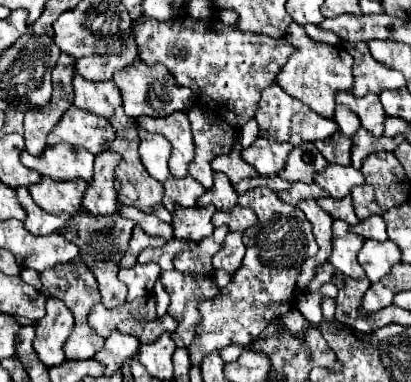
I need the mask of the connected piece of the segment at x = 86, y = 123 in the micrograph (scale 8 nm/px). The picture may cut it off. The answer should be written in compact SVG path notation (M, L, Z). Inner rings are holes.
M74 106L66 110L60 124L48 134L50 146L66 142L78 148L86 148L92 154L102 152L110 140L114 140L114 128L108 120Z

